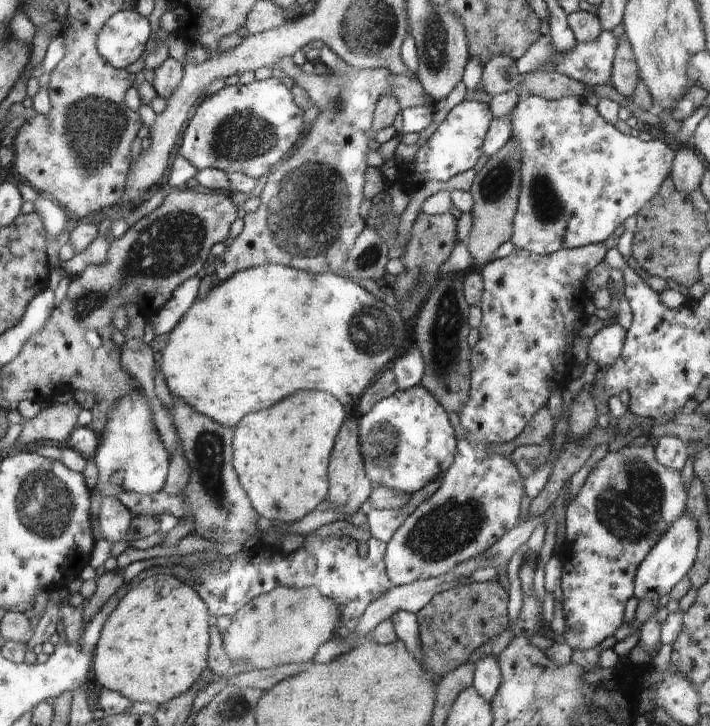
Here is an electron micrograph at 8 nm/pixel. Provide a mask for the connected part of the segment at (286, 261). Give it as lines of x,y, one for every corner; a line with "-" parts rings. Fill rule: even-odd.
284,57
278,59
274,67
281,67
284,71
285,76
290,76
294,80
294,84
304,88
310,96
309,100
312,104
318,106
319,113
317,118
310,125
309,131
306,138
298,146
295,152
291,153
291,157
287,159
286,162
278,163
275,166
274,172
270,174
270,178
267,178
267,182
261,192
260,205
258,209
253,213
246,213
244,220
244,227
242,232
233,239
229,244
226,245
225,251
214,258
215,263
215,275
221,280
225,281
232,277
234,273
238,271
249,269
250,267
255,267
256,265
269,265
277,264
284,265
285,267
294,267
295,269
302,269
303,271
308,271
309,273
322,274
322,273
334,273
344,266
347,258
352,250
352,242
357,240
358,236
364,232
364,218
360,216
358,212
358,206
360,206
360,200
362,200
362,186
364,186
364,172
366,172
366,154
368,154
368,140
370,139
370,130
373,127
373,114
375,111
376,103
382,95
389,95
394,93
398,102
401,105
402,110
410,106
422,106
428,105
434,102
431,96
428,96
420,84
417,77
411,77
410,75
402,73
401,75
394,74
393,71
383,68
377,69
366,69
366,70
354,70
349,75
340,76
335,73
326,72
326,74
315,74
315,73
305,73
302,71
301,67
297,66
292,57

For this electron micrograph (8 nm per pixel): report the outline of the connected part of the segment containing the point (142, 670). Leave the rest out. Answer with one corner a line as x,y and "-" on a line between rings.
157,573
145,578
121,598
105,622
93,653
94,678
100,686
119,692
131,703
144,701
164,705
193,688
206,668
208,613
209,609
201,595
174,575

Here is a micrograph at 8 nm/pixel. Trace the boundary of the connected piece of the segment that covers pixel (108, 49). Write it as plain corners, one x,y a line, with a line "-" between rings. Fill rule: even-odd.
118,11
110,18
110,26
102,30
102,38
97,38
97,50
102,50
102,56
107,63
118,66
118,69
125,69
132,62
136,62
140,56
144,55
146,44
150,40
150,24
146,18
142,18
138,11

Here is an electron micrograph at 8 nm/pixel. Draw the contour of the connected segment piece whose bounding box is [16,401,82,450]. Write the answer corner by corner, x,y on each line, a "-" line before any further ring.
75,401
53,402
50,407
41,410
32,420
23,423
23,429
16,440
16,446
21,450
25,450
31,446
43,444
45,440
48,440
48,442
64,442
75,427
78,426
76,418
81,410
82,408

